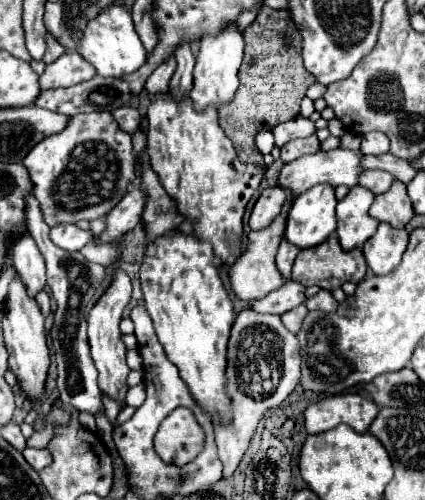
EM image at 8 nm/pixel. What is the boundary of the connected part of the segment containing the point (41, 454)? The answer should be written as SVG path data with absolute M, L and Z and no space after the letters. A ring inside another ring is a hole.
M26 448L22 454L28 460L28 464L36 470L42 470L48 464L52 464L52 454L46 448Z

